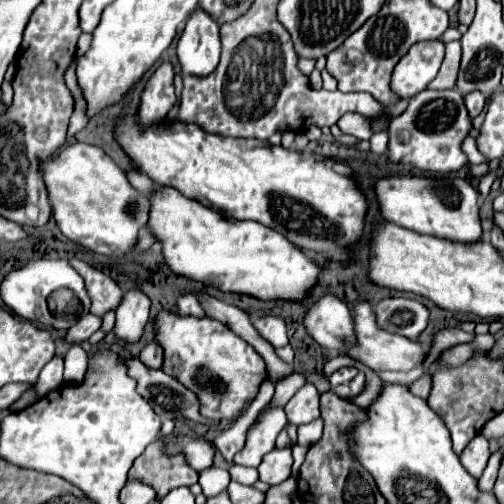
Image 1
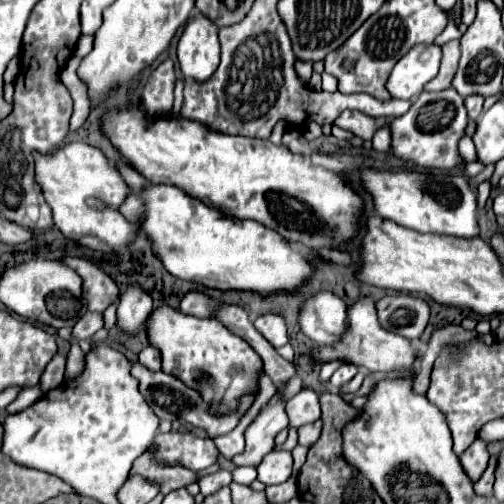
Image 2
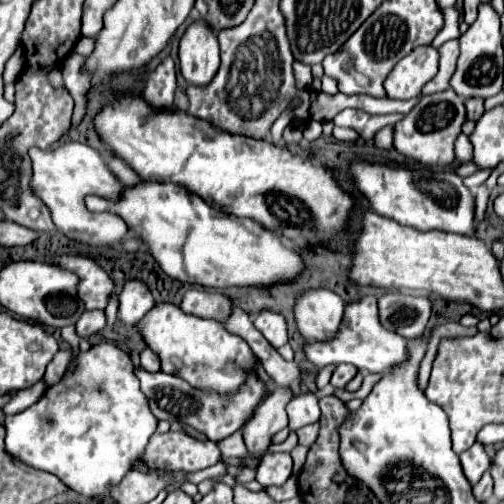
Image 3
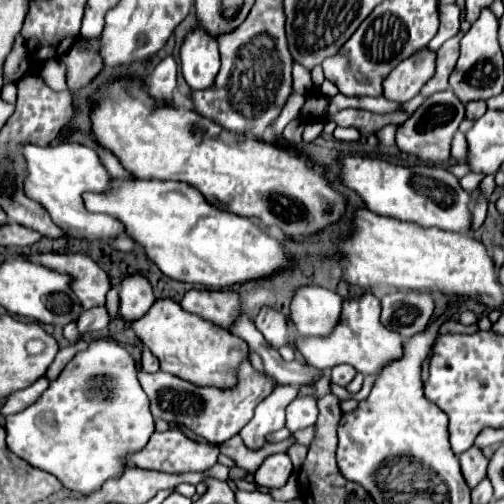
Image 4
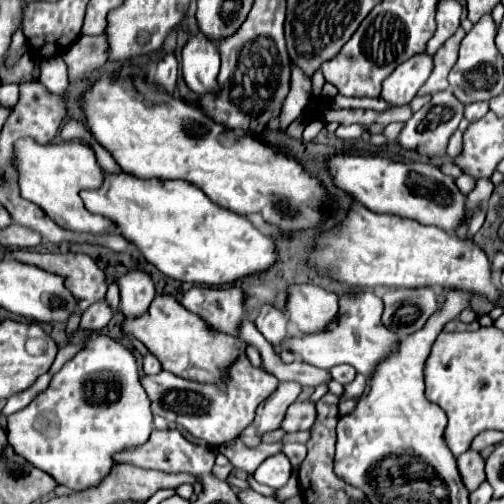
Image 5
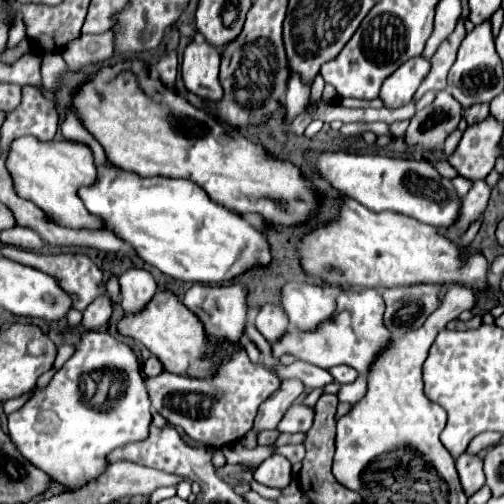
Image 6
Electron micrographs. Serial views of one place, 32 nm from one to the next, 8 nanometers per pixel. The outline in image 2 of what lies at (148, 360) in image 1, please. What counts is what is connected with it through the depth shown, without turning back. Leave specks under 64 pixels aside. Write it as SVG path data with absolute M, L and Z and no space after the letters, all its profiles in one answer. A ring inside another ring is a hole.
M148 346L148 348L144 348L144 350L140 352L140 362L142 362L148 370L156 372L156 370L160 370L160 352L158 352L156 348Z

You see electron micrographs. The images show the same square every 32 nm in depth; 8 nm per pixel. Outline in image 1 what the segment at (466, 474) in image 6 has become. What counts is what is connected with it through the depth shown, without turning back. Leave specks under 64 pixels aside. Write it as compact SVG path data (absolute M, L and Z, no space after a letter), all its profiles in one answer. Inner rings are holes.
M478 434L476 440L472 440L466 450L460 454L460 462L462 466L468 470L470 476L474 478L480 478L486 464L488 464L488 458L490 458L490 450L488 450L488 440Z

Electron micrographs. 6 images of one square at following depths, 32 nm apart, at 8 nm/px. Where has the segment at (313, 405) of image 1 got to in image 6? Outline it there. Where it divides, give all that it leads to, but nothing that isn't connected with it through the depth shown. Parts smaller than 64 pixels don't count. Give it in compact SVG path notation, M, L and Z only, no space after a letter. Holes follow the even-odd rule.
M296 402L286 410L276 430L278 432L308 432L308 428L312 426L312 420L314 420L314 410Z

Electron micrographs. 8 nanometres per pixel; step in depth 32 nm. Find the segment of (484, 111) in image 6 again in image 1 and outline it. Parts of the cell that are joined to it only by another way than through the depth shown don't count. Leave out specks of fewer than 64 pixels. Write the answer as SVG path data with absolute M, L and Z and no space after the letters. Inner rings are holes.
M472 92L472 94L464 96L464 102L466 102L466 108L468 108L468 114L470 114L472 120L482 112L482 108L484 108L484 100L486 100L486 98L484 98L480 92Z

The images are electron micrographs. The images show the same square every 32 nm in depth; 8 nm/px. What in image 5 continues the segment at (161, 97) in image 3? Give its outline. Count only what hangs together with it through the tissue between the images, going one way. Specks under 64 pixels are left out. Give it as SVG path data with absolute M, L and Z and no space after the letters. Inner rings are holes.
M174 54L164 56L158 62L158 70L156 70L156 84L160 84L160 88L164 88L168 94L172 94L172 90L176 88L176 76L178 76L178 62Z

